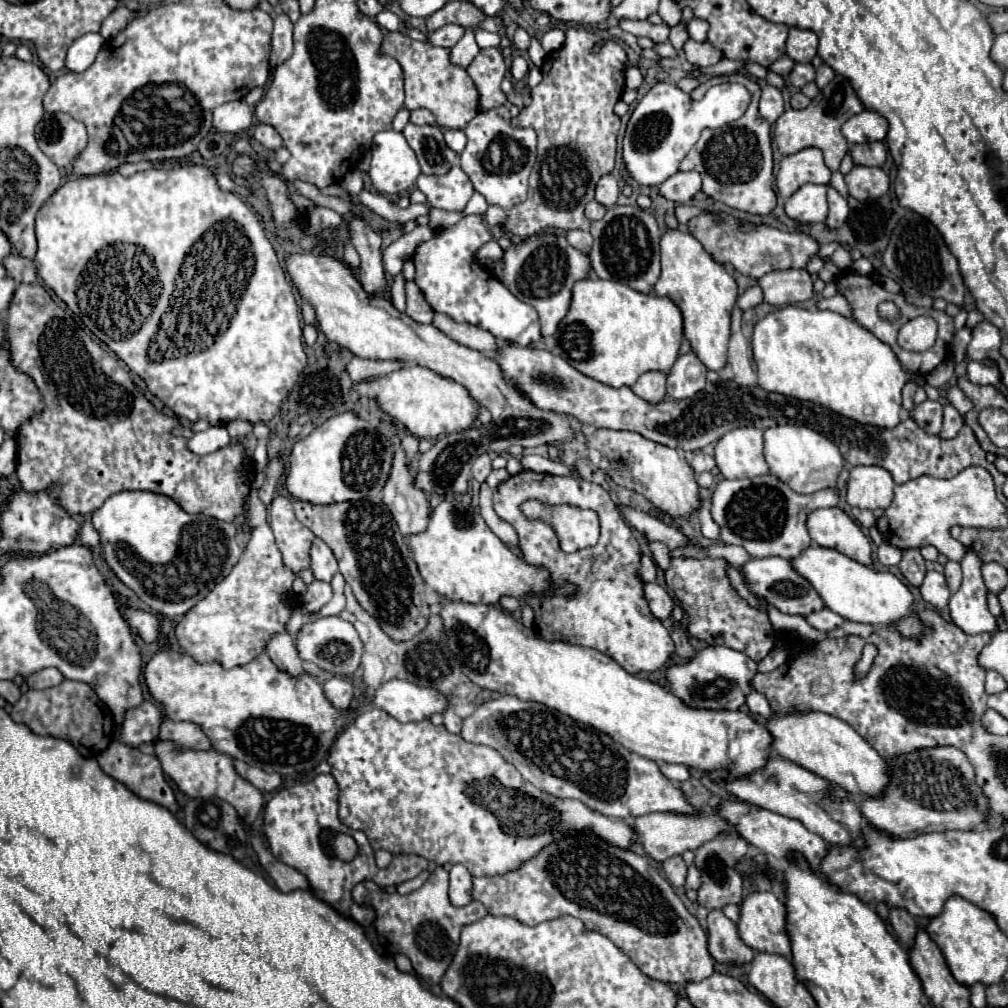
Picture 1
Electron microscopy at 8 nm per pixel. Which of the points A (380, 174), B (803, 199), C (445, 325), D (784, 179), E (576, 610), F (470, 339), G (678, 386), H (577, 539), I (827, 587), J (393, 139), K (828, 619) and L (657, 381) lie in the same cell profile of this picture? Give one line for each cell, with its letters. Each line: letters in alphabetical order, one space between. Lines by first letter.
A J
B
C F
D
E
G
H
I
K
L

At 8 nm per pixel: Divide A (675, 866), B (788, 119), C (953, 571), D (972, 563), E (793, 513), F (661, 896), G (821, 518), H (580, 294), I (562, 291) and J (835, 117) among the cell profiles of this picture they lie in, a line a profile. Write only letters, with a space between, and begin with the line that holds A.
A
B J
C
D
E
F
G
H
I

